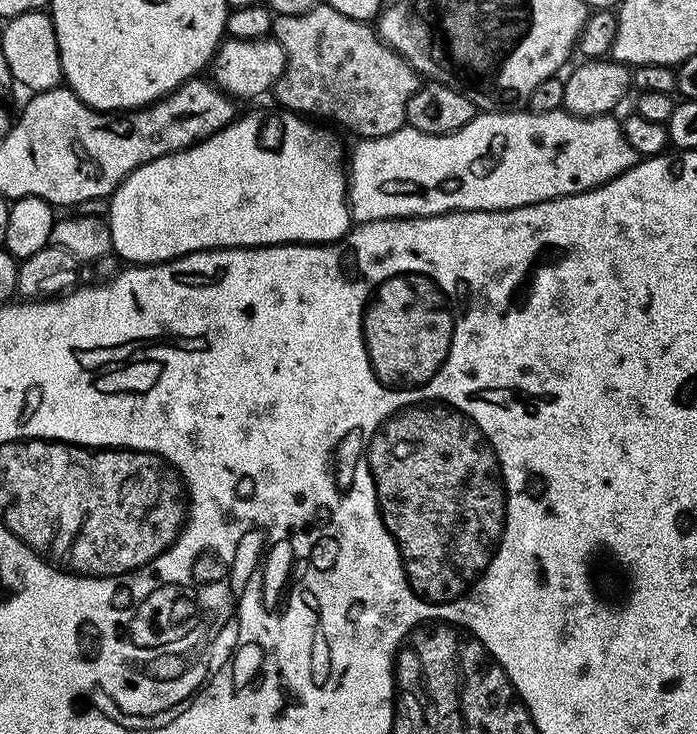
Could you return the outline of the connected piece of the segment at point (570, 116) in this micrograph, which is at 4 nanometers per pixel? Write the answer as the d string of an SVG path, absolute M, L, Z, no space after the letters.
M484 110L472 121L467 122L457 132L435 136L423 133L409 126L399 128L394 134L386 134L377 140L361 139L346 164L348 173L348 206L356 224L369 224L375 220L405 220L408 216L437 216L447 212L505 212L538 202L546 202L563 196L573 196L579 192L588 192L599 184L610 182L618 174L630 170L638 162L634 146L626 140L623 123L612 116L584 116L575 112L529 112L527 110Z

